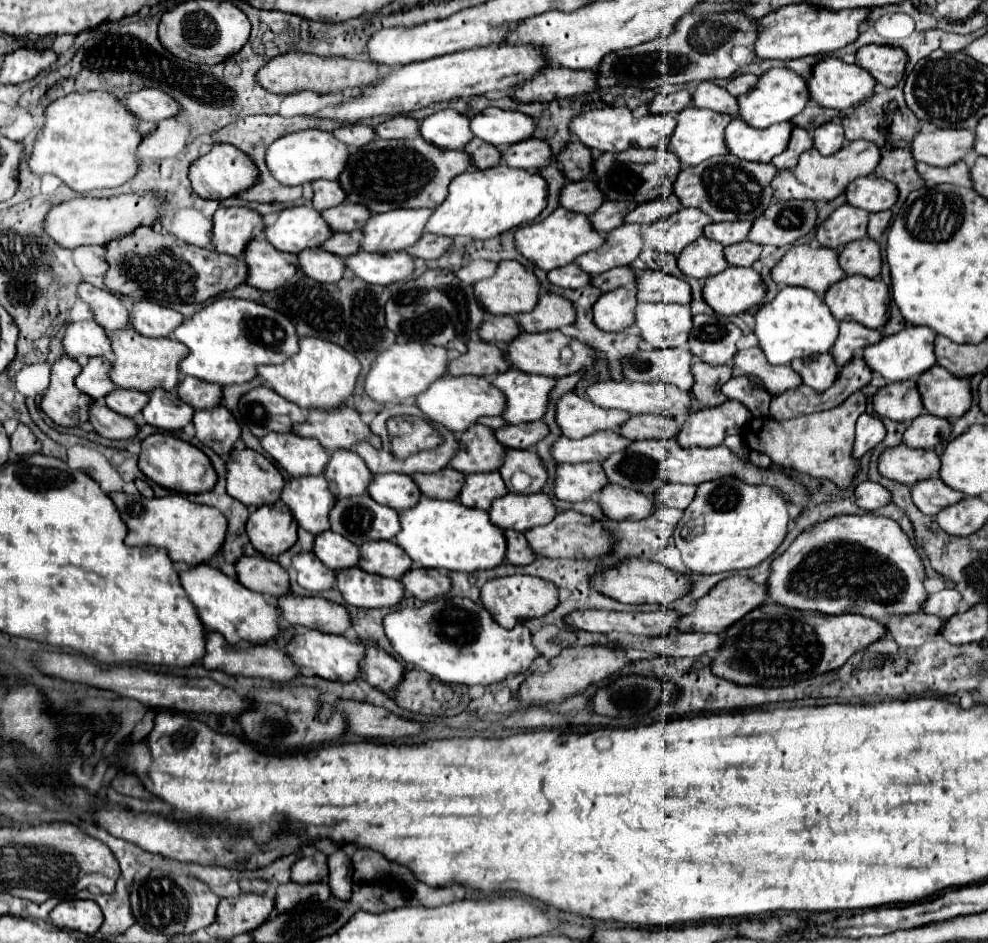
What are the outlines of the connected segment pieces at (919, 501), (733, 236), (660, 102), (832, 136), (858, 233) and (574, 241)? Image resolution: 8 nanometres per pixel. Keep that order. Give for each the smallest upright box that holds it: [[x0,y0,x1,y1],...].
[[912,477,966,517],[704,221,752,247],[650,89,692,113],[814,123,844,155],[816,203,868,249],[516,207,604,271]]

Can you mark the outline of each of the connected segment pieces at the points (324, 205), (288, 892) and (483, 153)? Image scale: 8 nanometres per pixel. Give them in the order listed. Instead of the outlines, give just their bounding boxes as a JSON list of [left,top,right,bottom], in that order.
[[312,179,346,211],[274,881,330,913],[466,137,502,169]]

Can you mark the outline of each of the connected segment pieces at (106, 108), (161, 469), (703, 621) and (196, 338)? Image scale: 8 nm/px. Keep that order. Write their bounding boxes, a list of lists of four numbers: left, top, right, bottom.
[[28,93,142,193],[138,433,218,493],[678,575,768,633],[174,299,298,387]]

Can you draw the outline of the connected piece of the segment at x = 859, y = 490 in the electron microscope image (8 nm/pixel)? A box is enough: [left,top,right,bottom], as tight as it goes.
[854,481,892,511]

